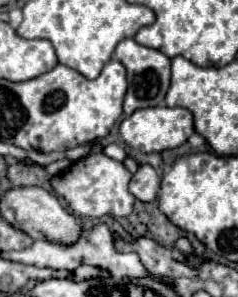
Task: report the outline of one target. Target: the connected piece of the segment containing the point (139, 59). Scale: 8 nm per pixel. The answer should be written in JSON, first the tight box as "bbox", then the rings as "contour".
{"bbox":[115,39,171,115],"contour":[[[125,39],[117,45],[115,55],[117,61],[121,61],[127,69],[127,81],[129,81],[129,89],[125,95],[125,103],[123,103],[123,111],[125,115],[131,115],[137,109],[143,107],[163,107],[165,105],[165,93],[169,89],[169,77],[171,77],[171,59],[165,57],[161,51],[157,49],[149,49],[139,45],[137,41]]]}

